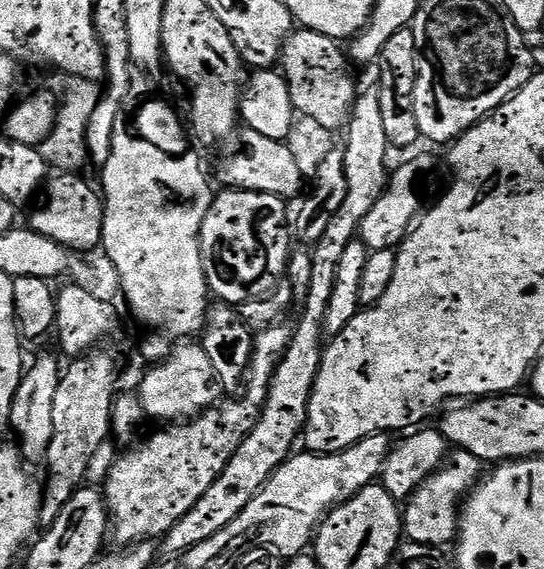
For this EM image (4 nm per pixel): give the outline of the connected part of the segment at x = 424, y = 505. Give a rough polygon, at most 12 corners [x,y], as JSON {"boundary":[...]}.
{"boundary":[[457,449],[407,499],[407,541],[455,543],[485,463]]}

